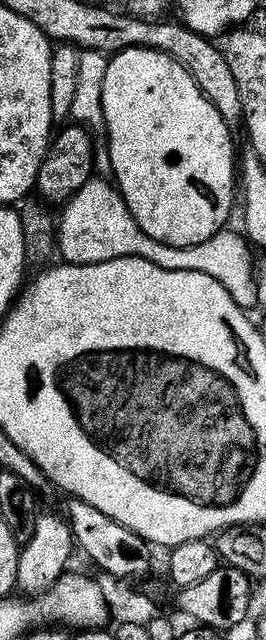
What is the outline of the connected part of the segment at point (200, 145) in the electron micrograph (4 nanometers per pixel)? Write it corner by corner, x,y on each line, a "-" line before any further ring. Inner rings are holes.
135,46
112,53
107,59
105,84
101,84
101,104
103,105
103,126
105,131
107,130
105,145
107,154
111,157
110,173
115,174
114,185
125,200
127,210
133,212
133,220
137,220
137,224
145,233
153,236
153,240
161,240
170,246
192,246
201,244
201,240
209,240
209,236
213,236
228,225
227,217
231,214
231,201
237,198
237,146
235,150
234,144
231,143
233,134
226,127
220,112
203,94
193,76
178,60
171,58
165,51
151,50
149,47

